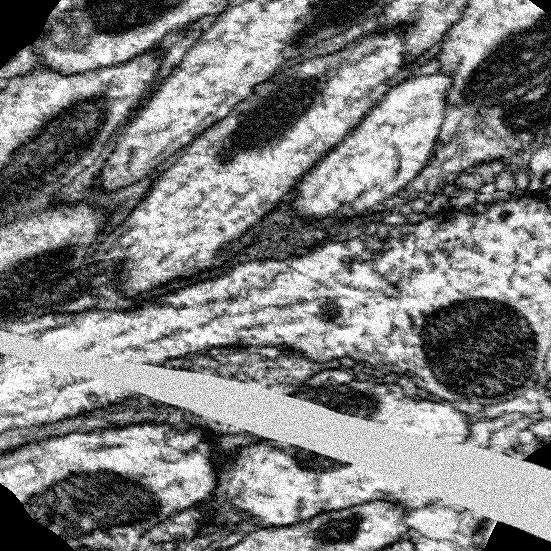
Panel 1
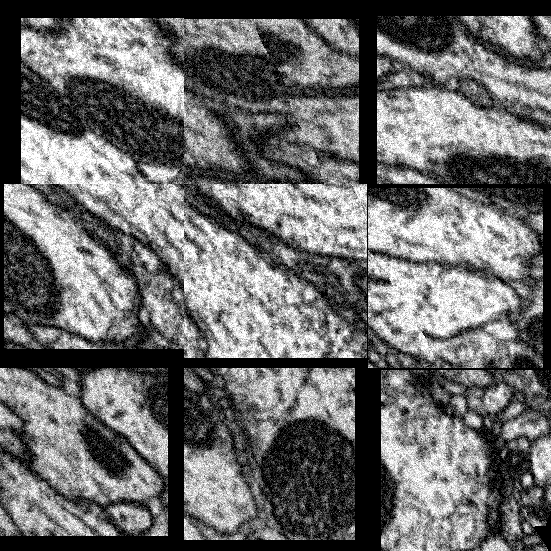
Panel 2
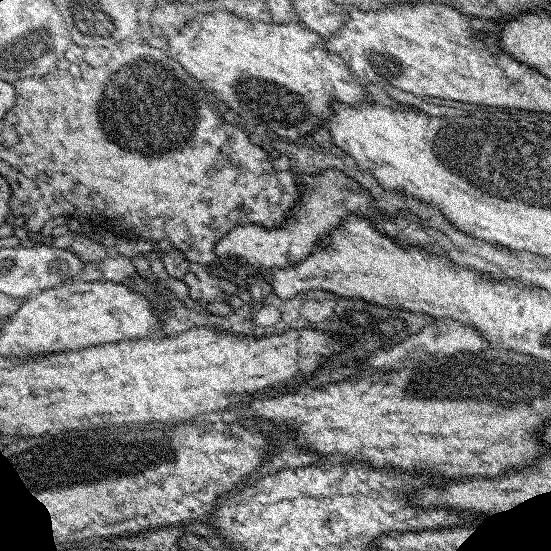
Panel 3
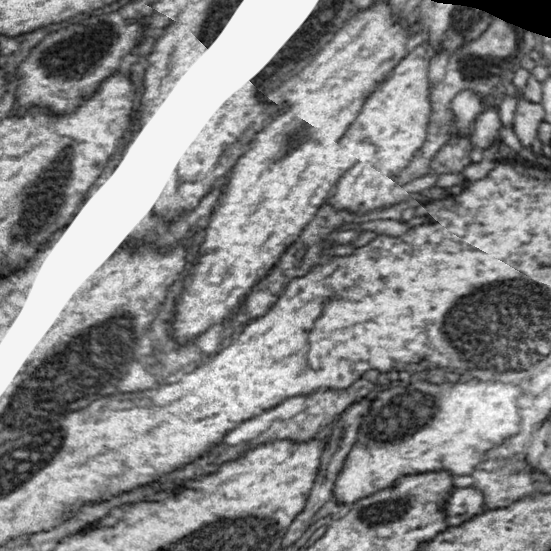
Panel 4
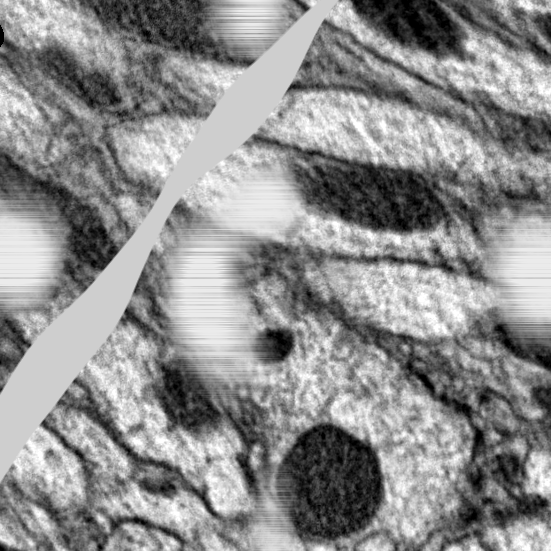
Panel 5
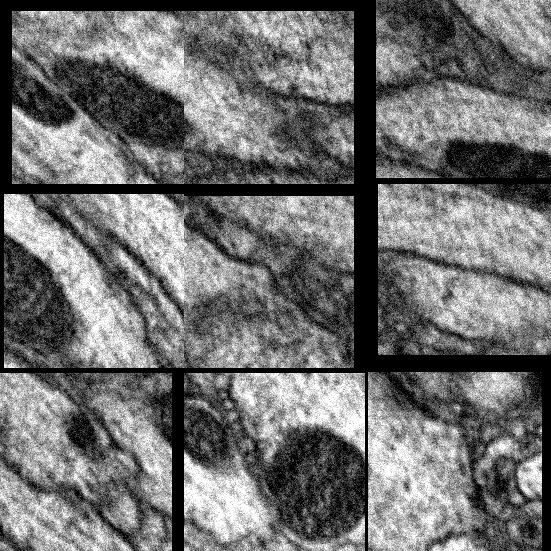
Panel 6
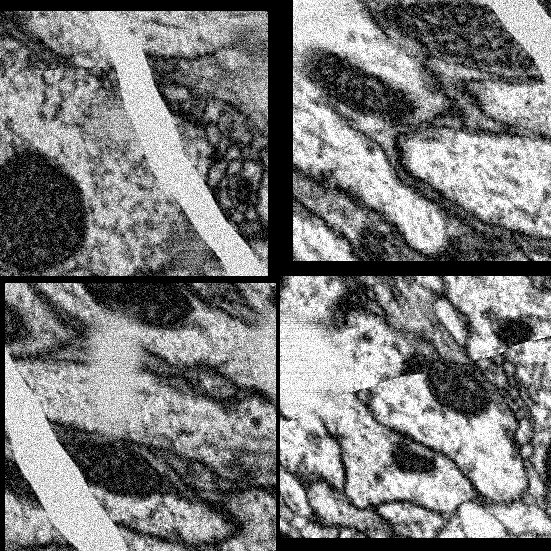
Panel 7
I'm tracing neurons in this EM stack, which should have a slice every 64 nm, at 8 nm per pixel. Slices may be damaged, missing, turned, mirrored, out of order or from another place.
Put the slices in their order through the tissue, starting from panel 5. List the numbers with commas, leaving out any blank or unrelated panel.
5, 7, 1, 2, 4, 6, 3

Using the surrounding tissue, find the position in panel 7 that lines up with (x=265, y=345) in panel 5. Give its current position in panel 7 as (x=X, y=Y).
(x=506, y=331)

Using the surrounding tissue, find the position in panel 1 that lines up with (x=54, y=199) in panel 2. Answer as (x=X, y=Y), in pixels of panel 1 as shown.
(x=88, y=422)

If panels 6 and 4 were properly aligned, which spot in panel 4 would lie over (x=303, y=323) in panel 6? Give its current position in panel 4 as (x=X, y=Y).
(x=347, y=265)

